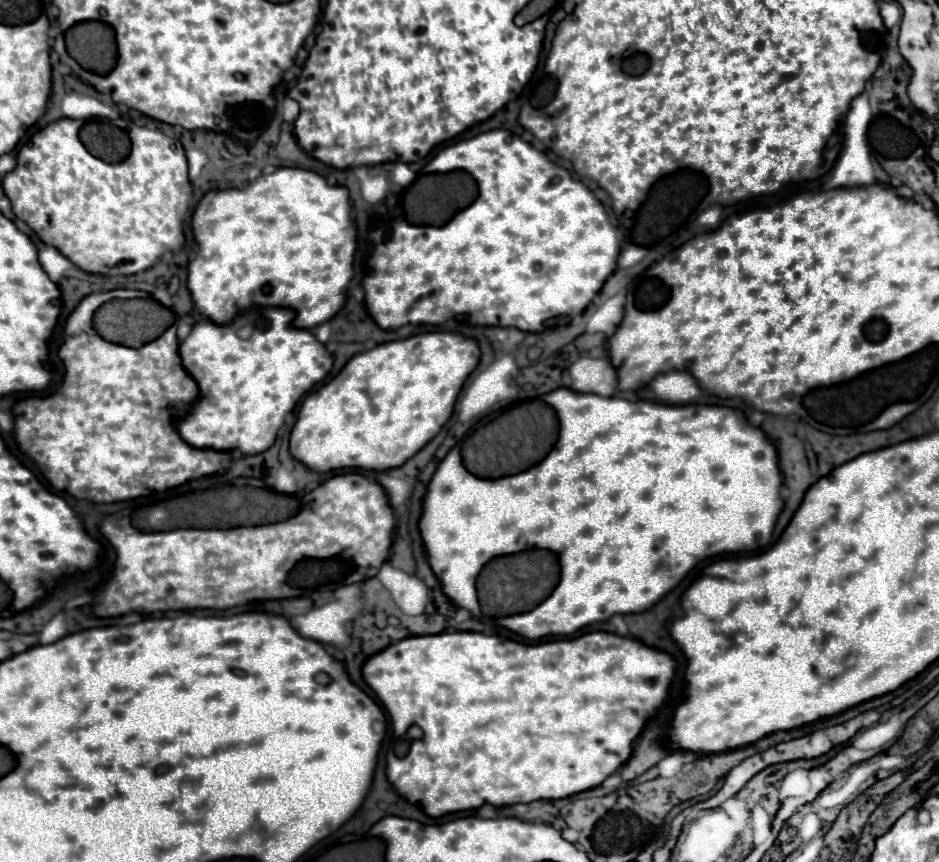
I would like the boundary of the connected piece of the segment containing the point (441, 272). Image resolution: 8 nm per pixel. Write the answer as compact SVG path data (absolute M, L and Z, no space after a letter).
M498 128L498 130L478 134L470 140L460 140L456 144L442 148L434 156L434 160L422 168L422 172L424 174L418 176L403 195L402 206L406 212L404 214L406 222L394 222L392 234L388 240L382 240L380 236L376 238L376 232L370 234L376 246L368 260L368 268L374 274L364 278L364 292L366 292L368 312L378 322L380 328L396 330L404 324L444 324L452 316L466 314L470 322L480 324L480 326L504 326L504 328L514 326L524 332L542 332L548 328L552 320L558 322L560 316L572 318L572 316L582 314L584 308L592 302L592 298L602 290L608 276L614 274L618 266L618 252L624 242L624 236L620 234L618 226L612 222L604 204L594 196L594 192L584 182L574 180L566 168L554 164L544 152L524 142L520 136Z

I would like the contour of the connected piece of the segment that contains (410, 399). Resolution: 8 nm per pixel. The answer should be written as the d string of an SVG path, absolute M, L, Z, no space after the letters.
M424 332L404 340L378 344L368 352L356 354L334 380L326 382L314 394L308 394L302 402L298 422L290 434L292 456L316 472L330 472L336 468L388 470L404 464L448 422L456 398L468 374L478 366L478 360L478 342L458 332Z

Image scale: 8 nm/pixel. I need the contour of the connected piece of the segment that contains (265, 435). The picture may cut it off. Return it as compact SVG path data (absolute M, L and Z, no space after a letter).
M254 306L238 314L230 324L214 324L212 320L206 320L192 328L188 338L180 344L180 356L184 368L200 386L200 400L192 406L186 418L178 420L178 432L190 446L258 454L274 444L286 415L314 384L322 381L334 364L334 356L326 346L320 344L310 330L296 328L292 324L294 318L296 312L292 312L292 308Z

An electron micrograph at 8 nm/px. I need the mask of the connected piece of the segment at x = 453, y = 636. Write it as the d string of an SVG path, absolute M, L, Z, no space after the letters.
M442 632L434 636L410 636L374 654L362 668L362 676L366 684L376 692L376 696L380 698L380 702L390 714L394 736L402 738L412 724L418 724L424 730L422 740L410 742L410 750L406 756L398 757L395 753L387 753L386 774L388 774L388 780L394 784L394 788L406 800L420 804L426 810L426 814L434 818L462 812L462 810L476 810L484 804L510 806L520 802L528 804L534 800L558 800L558 798L568 798L572 794L600 786L608 776L618 772L628 762L632 754L632 744L640 736L644 724L652 716L656 716L656 712L664 706L674 674L676 674L676 660L670 654L662 650L654 650L636 638L618 636L610 632L588 632L572 640L552 640L552 642L540 642L540 644L524 644L508 638L504 640L500 636L482 634L482 632Z

